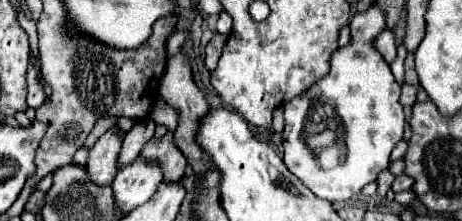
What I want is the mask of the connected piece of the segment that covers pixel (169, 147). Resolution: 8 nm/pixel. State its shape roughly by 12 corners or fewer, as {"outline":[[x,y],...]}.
{"outline":[[173,131],[145,143],[143,157],[157,159],[165,181],[177,181],[187,167]]}

